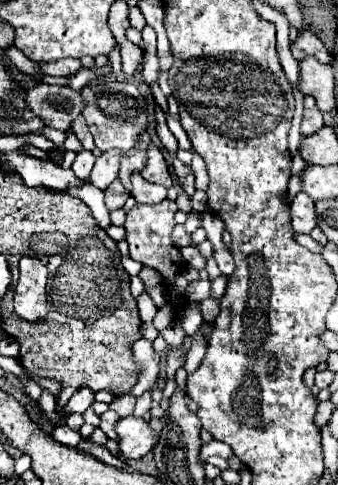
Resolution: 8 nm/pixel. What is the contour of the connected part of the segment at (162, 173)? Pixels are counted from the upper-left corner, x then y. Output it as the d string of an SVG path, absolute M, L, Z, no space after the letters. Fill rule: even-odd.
M149 144L149 148L147 148L147 164L141 170L141 176L147 182L161 184L165 188L171 188L171 184L173 184L171 174L169 174L169 168L167 168L167 162L165 162L161 150L155 144Z

